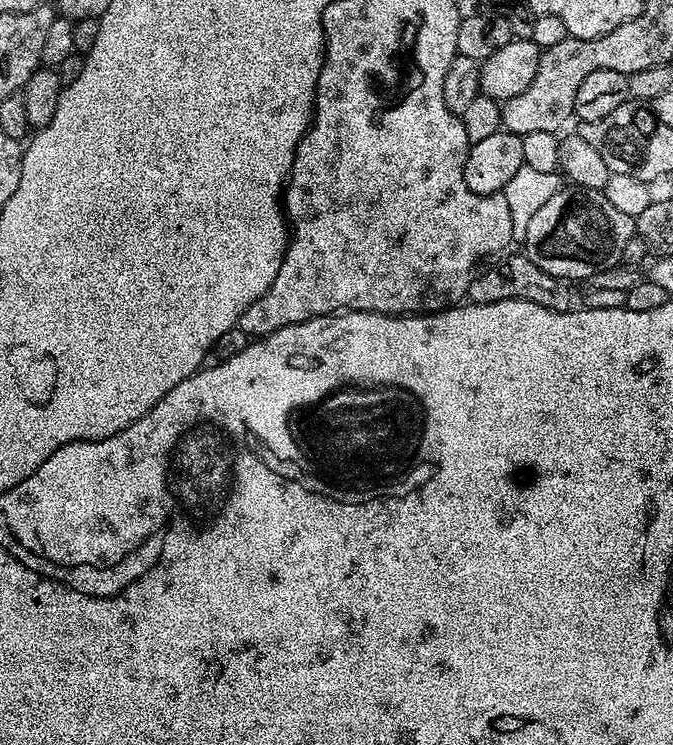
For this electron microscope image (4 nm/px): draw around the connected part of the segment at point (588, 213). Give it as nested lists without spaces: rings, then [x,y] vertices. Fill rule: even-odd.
[[[564,186],[550,198],[550,202],[546,202],[546,206],[542,206],[542,210],[538,210],[538,214],[534,214],[534,218],[530,218],[522,244],[530,262],[542,266],[546,274],[554,274],[569,282],[586,282],[594,274],[621,263],[631,240],[634,240],[633,217],[616,209],[603,191]]]

